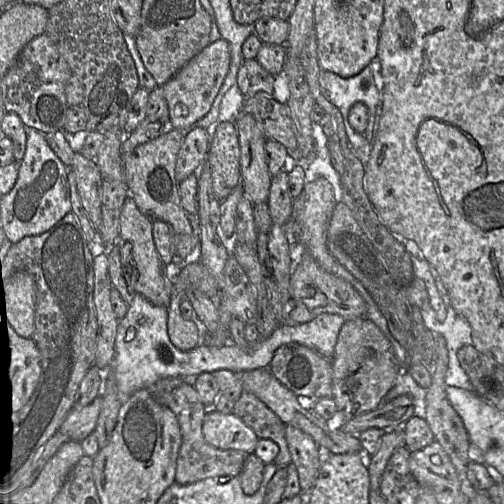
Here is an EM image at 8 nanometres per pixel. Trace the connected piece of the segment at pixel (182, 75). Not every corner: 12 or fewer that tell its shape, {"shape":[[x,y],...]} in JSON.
{"shape":[[209,43],[162,86],[168,128],[208,113],[229,72],[229,43]]}

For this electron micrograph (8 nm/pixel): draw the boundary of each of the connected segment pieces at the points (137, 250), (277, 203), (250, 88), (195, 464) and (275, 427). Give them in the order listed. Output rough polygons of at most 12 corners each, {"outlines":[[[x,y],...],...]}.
{"outlines":[[[127,196],[119,238],[132,246],[135,292],[167,308],[172,272],[161,261],[151,219]],[[287,171],[272,176],[267,204],[274,224],[292,217]],[[243,60],[237,85],[245,97],[274,91],[275,76]],[[193,379],[155,399],[182,435],[175,482],[239,476],[247,453],[204,438]],[[243,391],[232,413],[259,439],[279,446],[275,465],[292,462],[286,424],[263,401]]]}

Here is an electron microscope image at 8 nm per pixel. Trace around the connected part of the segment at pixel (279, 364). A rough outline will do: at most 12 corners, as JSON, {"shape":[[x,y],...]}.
{"shape":[[299,343],[269,370],[300,399],[332,397],[332,362]]}

